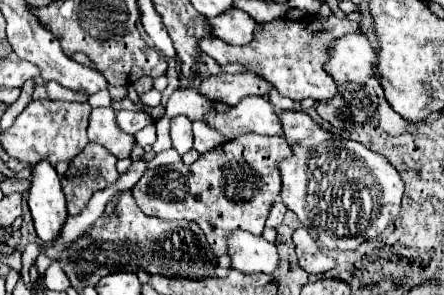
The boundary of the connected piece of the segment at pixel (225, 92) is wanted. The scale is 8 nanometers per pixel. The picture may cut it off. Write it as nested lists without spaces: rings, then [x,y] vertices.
[[[218,73],[202,79],[198,91],[200,95],[210,97],[214,101],[222,101],[224,105],[236,105],[240,97],[268,95],[270,85],[256,73],[236,73],[236,75]]]

